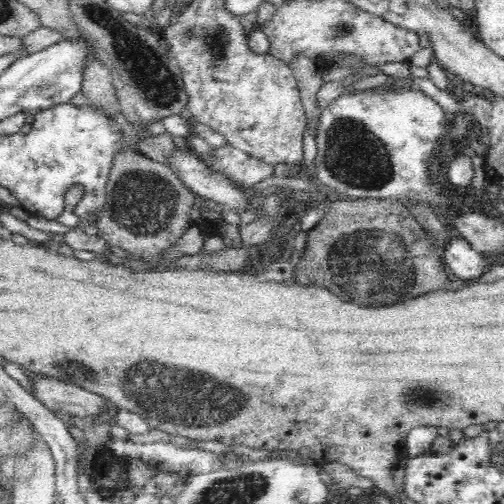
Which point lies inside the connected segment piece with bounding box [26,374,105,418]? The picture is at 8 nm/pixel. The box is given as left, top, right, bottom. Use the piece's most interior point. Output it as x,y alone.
54,392

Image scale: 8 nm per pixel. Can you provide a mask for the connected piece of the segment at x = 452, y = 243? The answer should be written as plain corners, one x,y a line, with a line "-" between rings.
450,238
442,252
444,265
453,278
475,282
492,268
486,255
474,250
464,238

